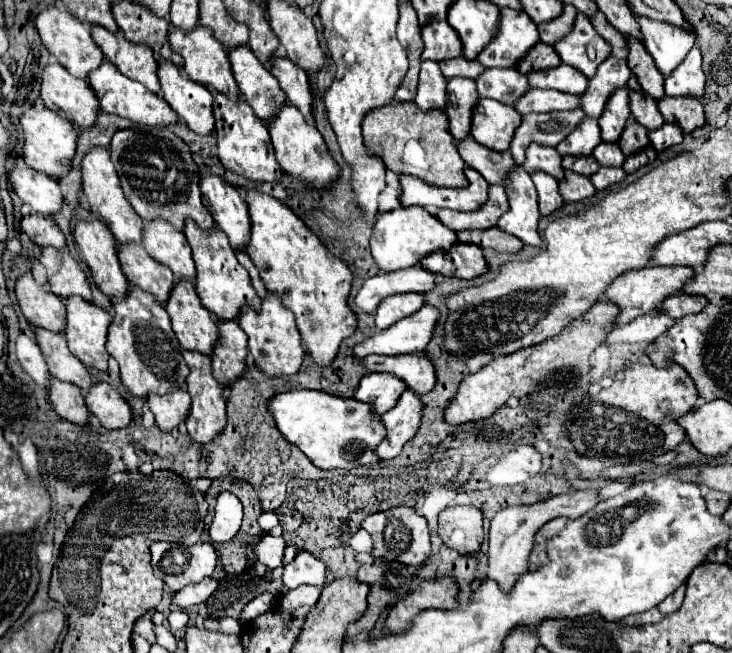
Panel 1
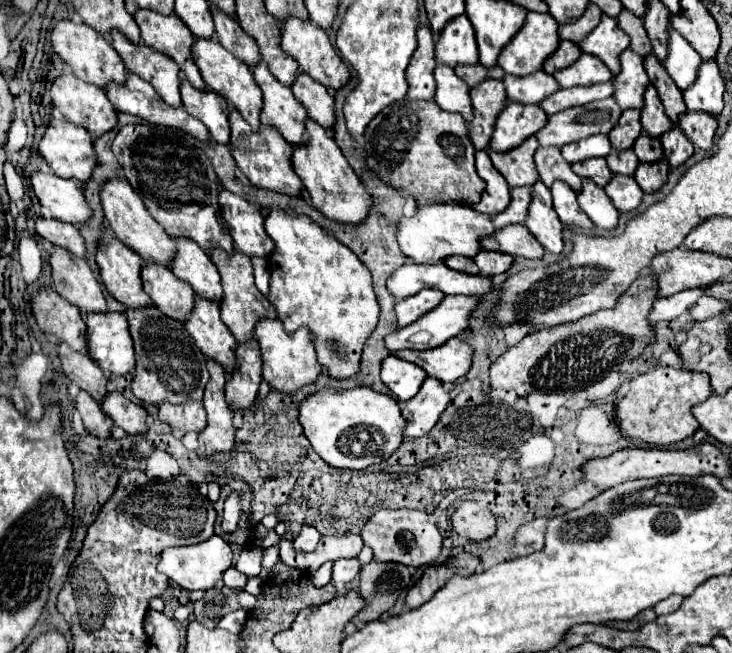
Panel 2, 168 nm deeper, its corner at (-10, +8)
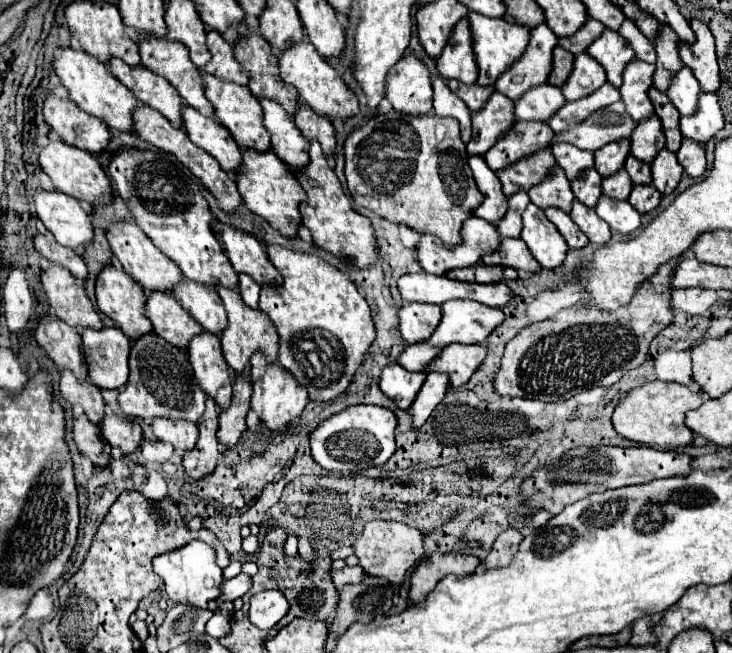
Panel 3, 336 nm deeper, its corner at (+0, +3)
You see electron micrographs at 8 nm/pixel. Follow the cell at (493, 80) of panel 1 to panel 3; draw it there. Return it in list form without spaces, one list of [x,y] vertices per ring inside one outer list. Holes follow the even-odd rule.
[[[550,84],[530,88],[520,100],[516,100],[516,118],[518,120],[538,120],[546,122],[566,104],[566,98],[560,88]]]

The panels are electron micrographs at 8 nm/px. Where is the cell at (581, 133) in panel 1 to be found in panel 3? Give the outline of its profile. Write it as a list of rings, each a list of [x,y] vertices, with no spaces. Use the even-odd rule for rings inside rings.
[[[556,142],[552,146],[552,154],[568,180],[574,180],[582,170],[588,170],[594,166],[594,152],[580,150],[566,142]]]

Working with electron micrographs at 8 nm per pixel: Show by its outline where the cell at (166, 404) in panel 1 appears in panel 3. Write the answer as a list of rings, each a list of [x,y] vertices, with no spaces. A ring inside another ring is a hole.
[[[156,418],[152,422],[152,430],[158,440],[172,444],[176,450],[192,450],[198,440],[198,426],[190,424],[186,420],[168,420],[168,418]]]

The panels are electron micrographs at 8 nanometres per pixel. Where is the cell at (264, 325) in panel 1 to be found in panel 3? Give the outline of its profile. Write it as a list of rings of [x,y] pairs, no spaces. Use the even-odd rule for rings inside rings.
[[[254,354],[250,360],[250,382],[252,382],[252,402],[250,408],[258,414],[260,422],[270,432],[284,432],[288,430],[290,422],[298,418],[308,404],[308,392],[286,372],[280,364],[266,364],[266,358],[260,354]]]

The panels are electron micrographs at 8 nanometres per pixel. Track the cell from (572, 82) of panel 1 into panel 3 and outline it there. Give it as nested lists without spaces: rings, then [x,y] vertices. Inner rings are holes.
[[[578,54],[570,80],[562,86],[562,92],[568,102],[574,102],[584,96],[590,96],[602,84],[606,84],[604,68],[596,60],[592,60],[590,54]]]

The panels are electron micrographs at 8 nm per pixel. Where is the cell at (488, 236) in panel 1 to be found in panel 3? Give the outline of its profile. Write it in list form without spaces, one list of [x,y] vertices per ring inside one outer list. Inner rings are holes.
[[[502,238],[498,250],[490,256],[484,256],[482,262],[492,266],[510,266],[532,274],[542,270],[542,266],[534,260],[534,256],[530,256],[530,250],[526,248],[526,244],[522,244],[520,238]]]

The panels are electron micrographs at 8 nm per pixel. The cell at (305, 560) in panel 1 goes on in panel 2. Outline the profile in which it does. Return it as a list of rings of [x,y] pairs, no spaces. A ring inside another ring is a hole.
[[[338,559],[332,567],[332,583],[338,593],[344,591],[344,587],[360,573],[360,561],[358,559]]]

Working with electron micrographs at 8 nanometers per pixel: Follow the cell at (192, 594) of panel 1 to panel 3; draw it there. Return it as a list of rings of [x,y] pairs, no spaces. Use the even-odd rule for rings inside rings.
[[[240,573],[238,576],[222,582],[222,598],[220,600],[236,600],[251,588],[252,577]]]

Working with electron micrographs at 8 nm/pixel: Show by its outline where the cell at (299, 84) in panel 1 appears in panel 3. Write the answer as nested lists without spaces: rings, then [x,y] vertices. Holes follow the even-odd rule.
[[[302,104],[294,116],[294,122],[306,140],[316,140],[322,146],[324,156],[332,156],[336,148],[336,134],[332,122],[318,116],[310,106]]]

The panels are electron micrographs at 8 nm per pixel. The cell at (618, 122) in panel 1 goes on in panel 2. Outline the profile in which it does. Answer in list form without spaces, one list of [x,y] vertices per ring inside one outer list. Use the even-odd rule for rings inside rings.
[[[626,109],[620,117],[620,121],[614,125],[614,129],[608,133],[612,147],[616,149],[628,149],[636,141],[636,137],[642,133],[640,125],[640,111],[638,109]]]

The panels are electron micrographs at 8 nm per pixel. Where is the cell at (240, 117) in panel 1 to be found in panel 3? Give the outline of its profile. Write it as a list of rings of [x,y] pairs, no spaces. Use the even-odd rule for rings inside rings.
[[[242,150],[242,166],[236,174],[236,184],[240,190],[240,196],[248,210],[264,218],[274,230],[278,230],[286,238],[296,238],[298,228],[302,224],[298,204],[304,200],[304,190],[298,184],[298,180],[292,176],[290,168],[282,164],[282,160],[276,158],[274,152],[254,152],[254,150]]]

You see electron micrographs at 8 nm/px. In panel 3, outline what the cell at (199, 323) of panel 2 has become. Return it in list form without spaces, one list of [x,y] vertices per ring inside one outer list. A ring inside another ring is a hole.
[[[208,332],[194,336],[188,346],[188,356],[198,386],[206,392],[206,396],[210,396],[218,404],[220,412],[224,412],[230,406],[232,384],[230,368],[224,360],[220,338],[210,336]]]

